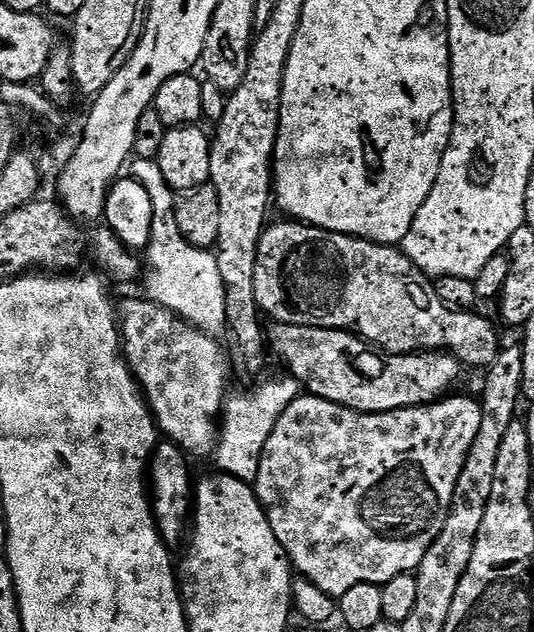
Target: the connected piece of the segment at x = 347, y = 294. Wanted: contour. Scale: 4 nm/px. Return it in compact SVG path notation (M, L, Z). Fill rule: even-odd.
M284 220L266 225L258 242L258 259L255 260L255 300L260 313L274 323L299 324L300 326L310 326L311 328L331 328L332 330L350 330L353 334L358 334L366 342L371 342L375 346L380 346L388 354L416 354L418 352L448 352L462 362L464 367L481 366L488 368L499 356L503 345L503 339L497 335L497 330L478 312L468 310L452 309L443 300L439 300L439 292L436 285L431 281L428 274L422 272L413 261L405 254L405 251L397 246L384 246L378 242L372 242L366 238L356 238L343 232L331 232L318 226L308 226L305 222L296 220Z

